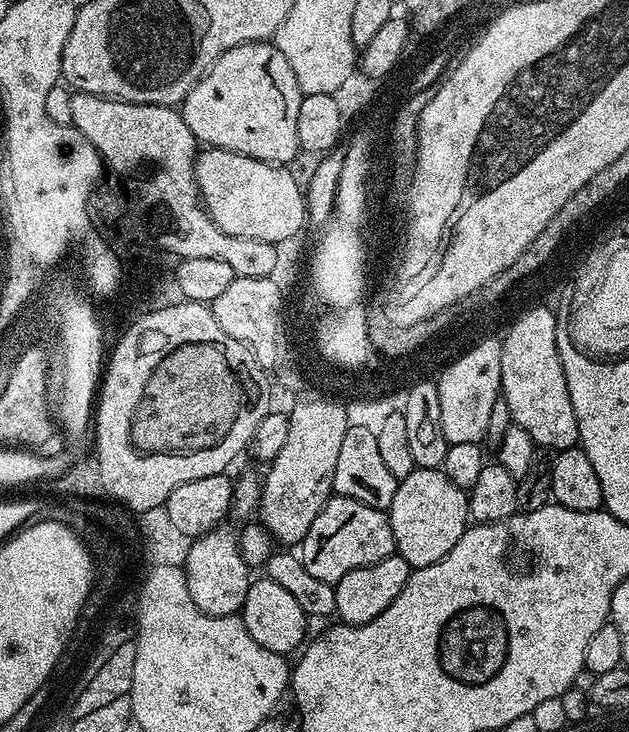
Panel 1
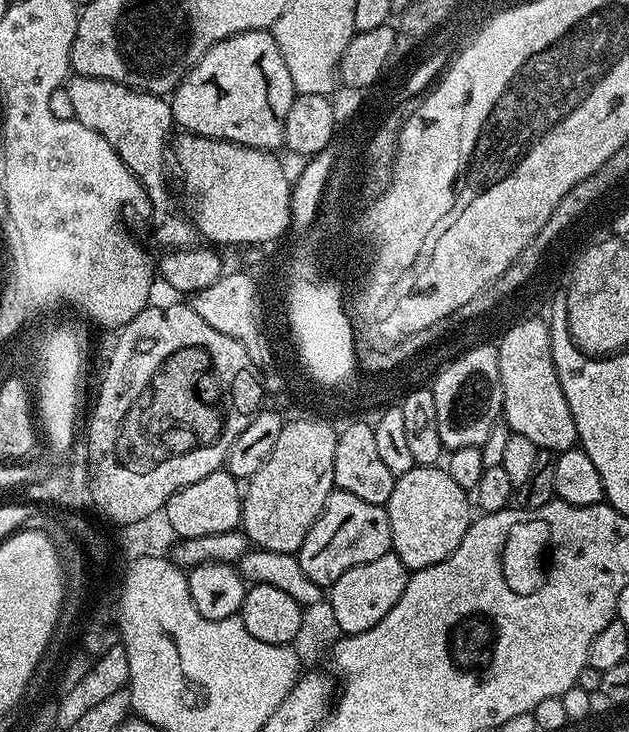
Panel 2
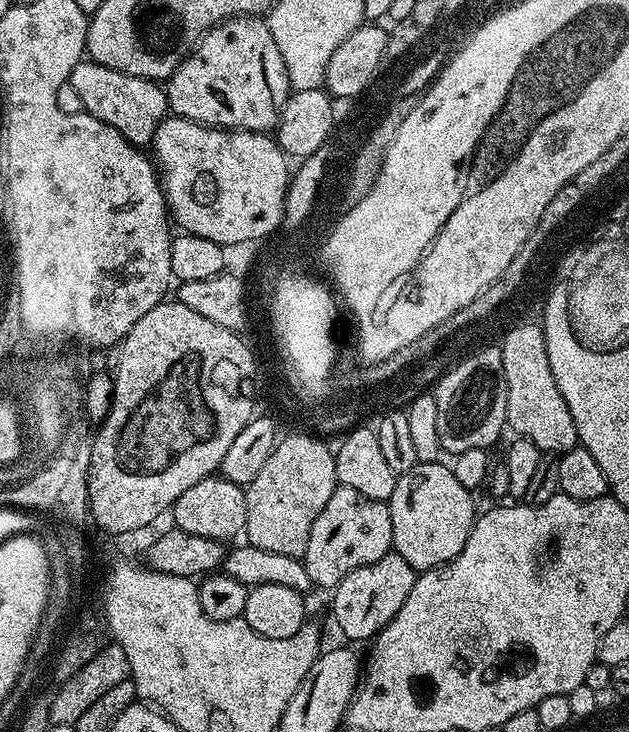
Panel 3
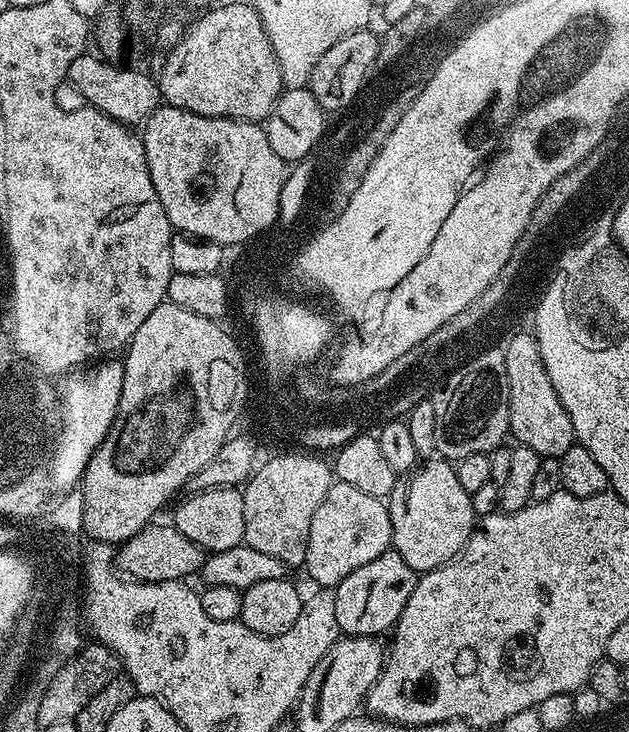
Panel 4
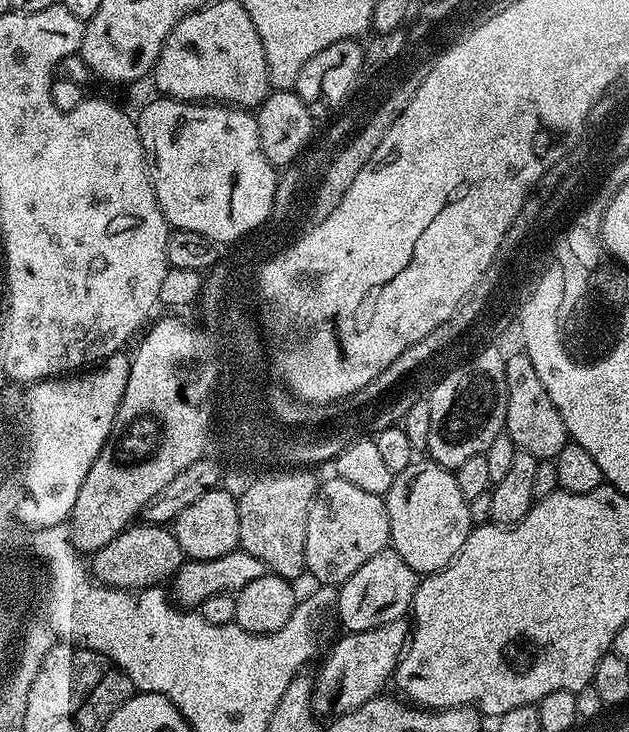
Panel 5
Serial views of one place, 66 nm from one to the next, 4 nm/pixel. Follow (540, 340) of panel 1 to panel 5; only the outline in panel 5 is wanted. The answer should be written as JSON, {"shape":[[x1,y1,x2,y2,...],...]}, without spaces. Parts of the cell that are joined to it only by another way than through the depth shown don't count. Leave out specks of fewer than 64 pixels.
{"shape":[[517,352,514,357,507,357,504,362,508,366,508,405,504,423,506,434,516,443,519,451,530,454,536,461,555,460,562,446,570,443,562,414,558,414,558,406,550,402,550,394,546,394,546,386,542,386,542,378,538,378,538,370,534,370,534,364,528,356]]}

